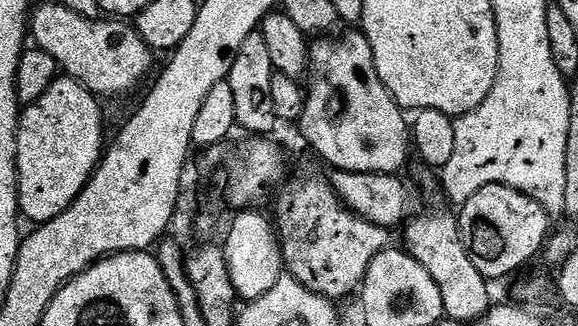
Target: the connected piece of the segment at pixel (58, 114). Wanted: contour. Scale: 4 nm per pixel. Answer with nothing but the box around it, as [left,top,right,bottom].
[16,76,106,224]

